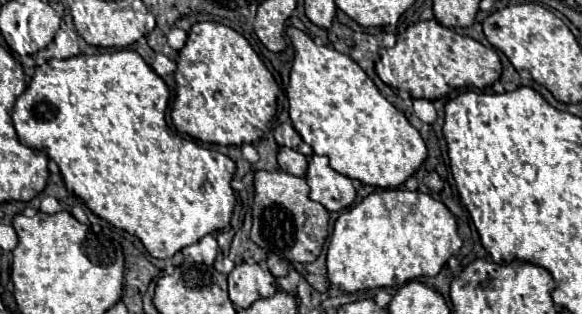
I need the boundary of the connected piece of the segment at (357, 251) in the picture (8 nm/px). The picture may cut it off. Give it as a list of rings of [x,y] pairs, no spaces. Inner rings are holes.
[[[381,190],[369,194],[337,218],[327,252],[327,280],[345,292],[403,286],[405,282],[421,276],[437,276],[457,248],[461,248],[457,222],[443,202],[423,192]]]

